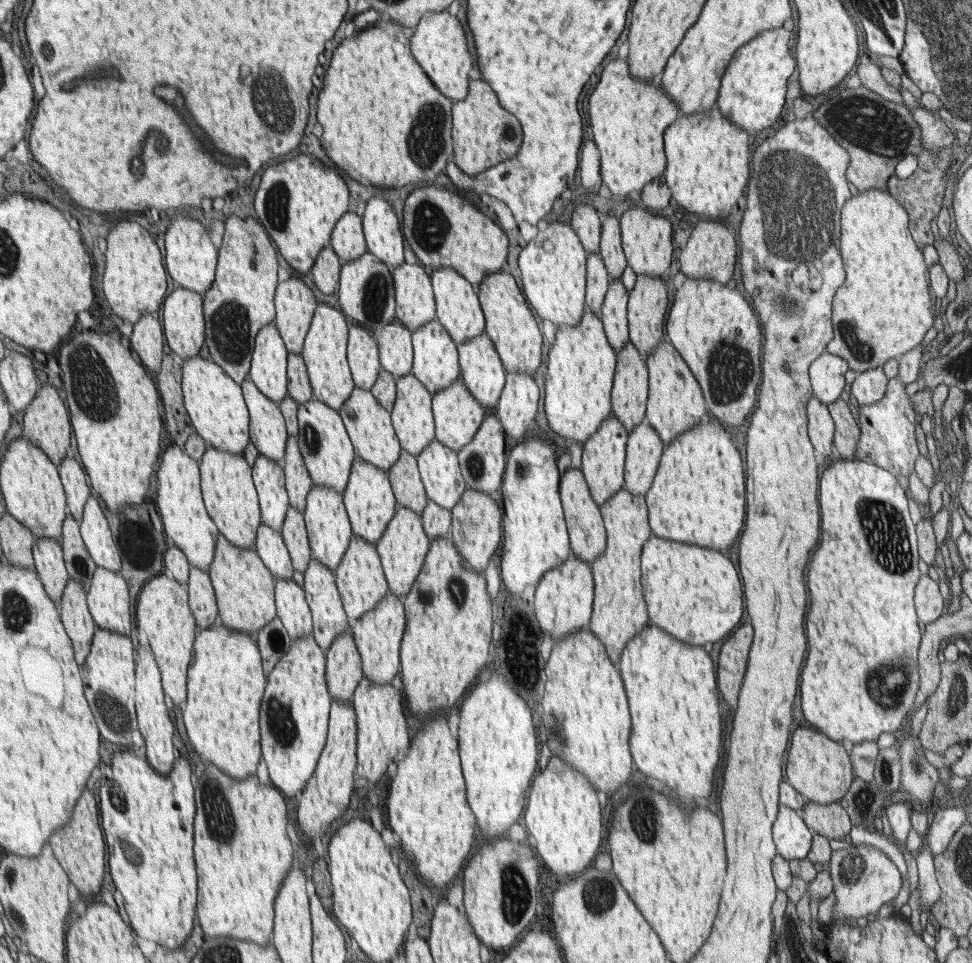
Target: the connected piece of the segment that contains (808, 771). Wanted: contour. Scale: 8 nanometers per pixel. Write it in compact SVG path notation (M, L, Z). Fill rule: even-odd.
M810 727L794 730L787 765L787 781L808 802L816 804L838 803L851 787L854 777L849 751L844 743L830 740L824 733Z

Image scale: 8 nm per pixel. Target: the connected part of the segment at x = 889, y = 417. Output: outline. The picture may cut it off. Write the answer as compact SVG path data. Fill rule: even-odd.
M895 376L889 379L888 390L879 402L860 405L854 411L859 421L860 438L857 448L861 458L871 461L874 465L888 471L894 476L909 476L915 472L914 465L920 450L916 441L916 414L906 394L907 384Z

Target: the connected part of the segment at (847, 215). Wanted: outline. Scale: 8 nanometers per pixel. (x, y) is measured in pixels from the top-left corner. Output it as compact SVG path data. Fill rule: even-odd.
M880 189L859 191L859 194L856 194L856 196L852 195L841 208L840 223L842 224L842 230L840 230L841 247L839 249L841 250L844 268L846 268L846 282L844 282L844 286L838 289L833 298L834 306L831 321L833 328L836 328L836 330L834 331L833 340L826 346L826 353L840 356L840 358L848 362L850 370L860 374L866 370L882 368L888 360L899 360L902 355L920 345L928 330L934 325L936 313L932 311L932 294L930 294L930 281L928 276L926 276L927 266L926 262L924 262L923 249L918 246L910 232L909 214L902 204L900 204L899 200L896 200L889 192L881 191Z

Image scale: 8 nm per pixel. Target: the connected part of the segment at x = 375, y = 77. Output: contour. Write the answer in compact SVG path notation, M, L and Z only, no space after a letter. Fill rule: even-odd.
M387 17L370 28L358 30L336 48L324 78L318 100L318 122L324 129L319 138L321 146L334 165L364 186L386 189L435 183L452 156L452 99L439 91L415 59L410 47L413 34L414 28L406 28Z

